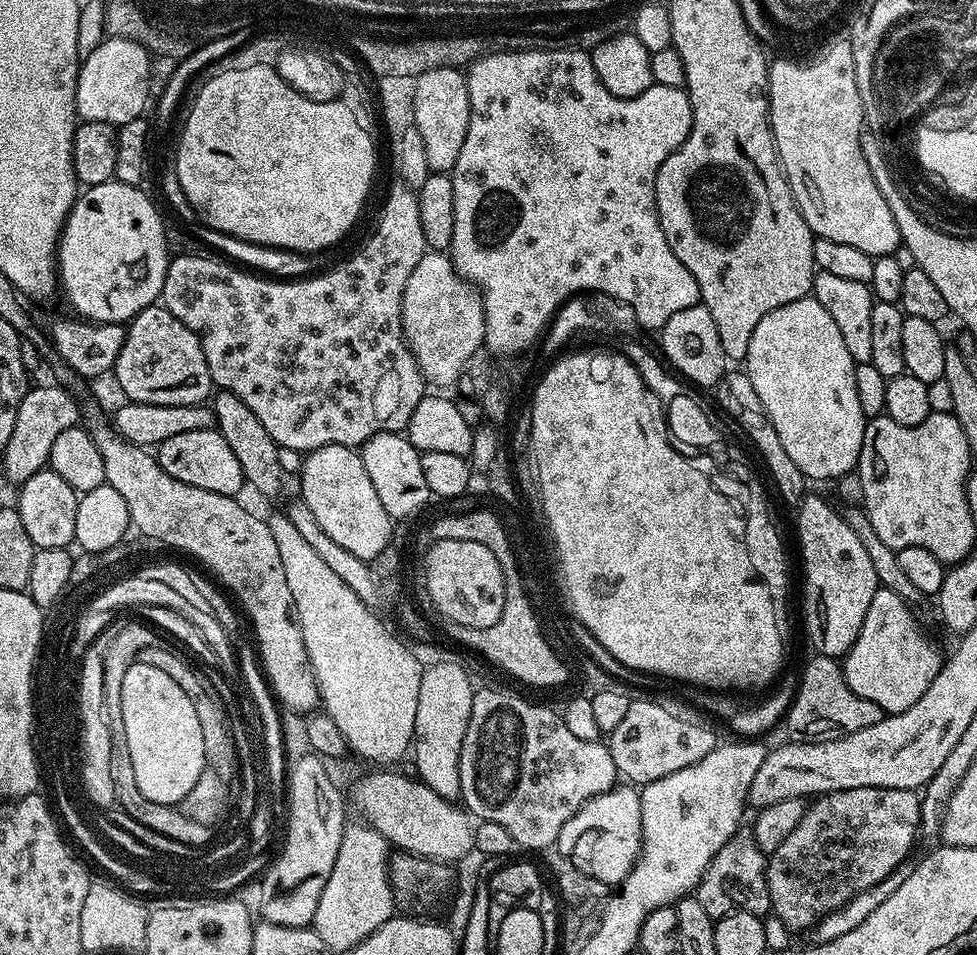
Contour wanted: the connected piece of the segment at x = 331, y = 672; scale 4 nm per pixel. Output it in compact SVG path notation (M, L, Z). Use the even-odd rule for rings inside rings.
M287 514L280 516L267 517L270 526L270 534L274 534L274 542L278 542L278 554L282 554L282 566L286 566L286 582L290 582L290 594L294 594L294 602L296 603L296 614L300 617L300 629L302 630L302 638L306 642L306 654L308 661L312 667L312 673L316 675L316 685L320 691L323 711L327 712L328 717L334 722L334 726L338 726L338 730L346 738L349 749L353 753L357 752L364 760L373 760L373 765L388 766L391 760L396 760L404 751L409 751L410 745L413 743L413 732L415 730L415 710L418 709L419 682L422 671L422 664L416 661L416 656L410 649L404 648L404 644L398 637L392 636L392 632L372 613L373 609L358 598L358 594L354 594L354 590L350 590L350 586L346 586L346 582L342 582L342 578L338 578L338 574L334 574L334 570L330 570L330 566L326 566L326 562L322 562L322 558L318 558L316 551L306 543L306 538L302 538L302 534L298 534L298 530L294 527L294 522L290 522Z

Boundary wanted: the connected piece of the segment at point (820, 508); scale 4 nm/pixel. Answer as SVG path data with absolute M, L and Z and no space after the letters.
M812 494L805 495L797 508L800 509L796 512L796 536L800 539L800 556L804 559L804 628L819 655L842 658L850 646L854 646L858 630L862 630L866 610L870 610L870 602L874 602L874 594L880 588L880 579L874 574L862 540L850 530L839 511L835 512L822 497Z

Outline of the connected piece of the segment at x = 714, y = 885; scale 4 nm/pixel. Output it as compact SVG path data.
M751 831L735 832L730 842L726 842L726 846L722 846L722 850L714 854L710 866L706 866L702 874L700 885L694 895L698 902L702 902L706 914L710 914L713 921L735 912L754 914L761 918L772 912L766 854L756 845L756 839L752 837Z

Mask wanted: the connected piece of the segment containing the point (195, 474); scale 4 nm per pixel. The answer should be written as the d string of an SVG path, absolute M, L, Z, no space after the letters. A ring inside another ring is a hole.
M215 428L190 430L186 434L178 434L175 438L166 438L166 442L162 442L155 449L154 455L158 466L162 466L162 470L166 470L166 474L170 474L170 478L178 478L178 482L186 482L186 486L198 486L202 490L210 490L214 494L233 498L239 497L241 495L239 492L246 488L242 466L238 464L237 455L234 454L234 450L230 450L226 438L222 438L222 434Z

